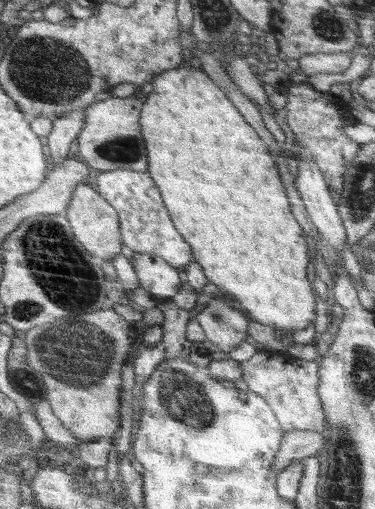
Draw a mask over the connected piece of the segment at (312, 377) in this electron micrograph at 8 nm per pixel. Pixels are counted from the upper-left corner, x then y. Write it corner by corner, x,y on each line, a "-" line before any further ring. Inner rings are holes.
264,349
246,361
241,361
242,381
248,390
261,395
273,408
274,415
286,432
294,429
302,431
324,431
324,408
321,406
320,375
321,358
304,361
293,358
287,352

